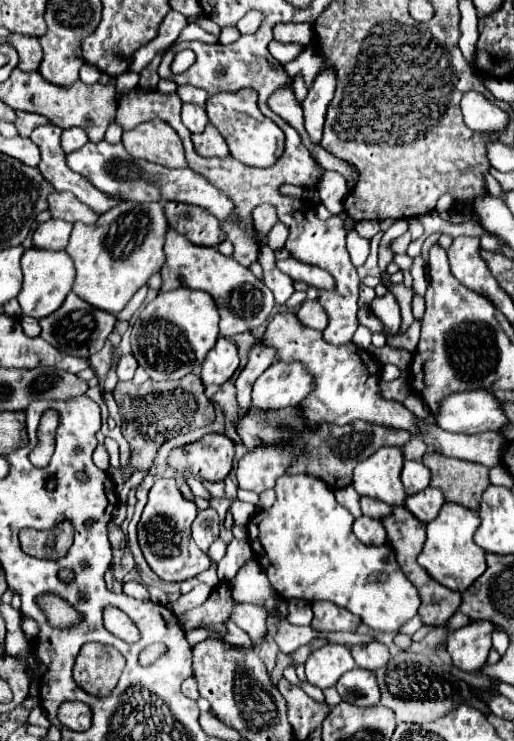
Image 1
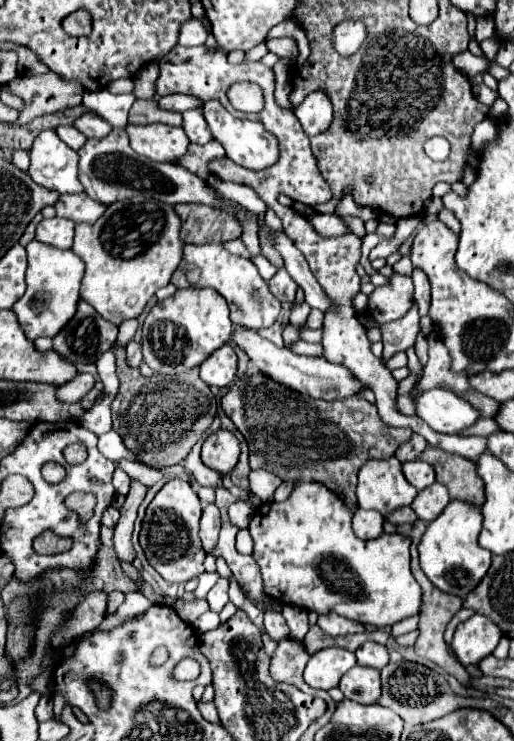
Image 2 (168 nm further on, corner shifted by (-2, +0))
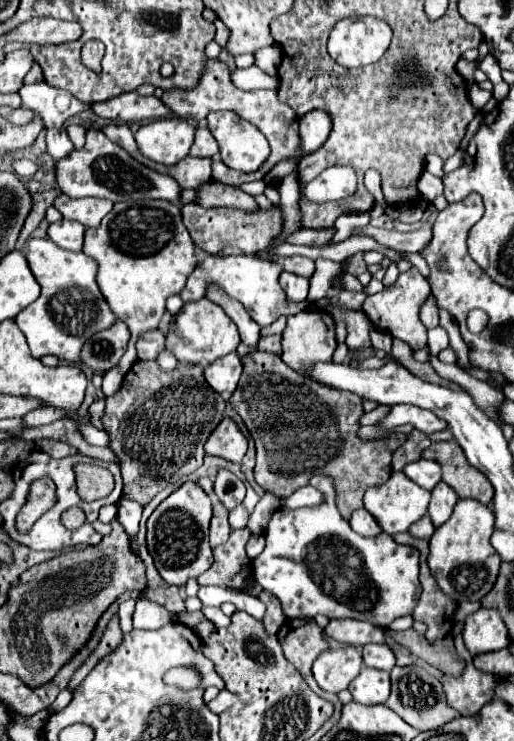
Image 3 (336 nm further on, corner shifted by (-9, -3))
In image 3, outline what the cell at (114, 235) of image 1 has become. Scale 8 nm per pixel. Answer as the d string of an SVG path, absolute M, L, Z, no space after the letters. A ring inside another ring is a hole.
M155 199L153 205L125 201L115 203L111 213L103 217L97 229L85 231L83 253L99 263L97 283L101 287L101 293L105 295L109 307L113 307L113 313L117 313L131 331L127 353L121 357L119 365L107 371L103 377L101 389L109 397L119 391L125 373L137 361L133 339L137 339L141 331L149 331L149 327L159 325L165 313L165 301L171 295L181 293L187 277L197 267L195 245L181 221L181 209L175 203L161 199Z

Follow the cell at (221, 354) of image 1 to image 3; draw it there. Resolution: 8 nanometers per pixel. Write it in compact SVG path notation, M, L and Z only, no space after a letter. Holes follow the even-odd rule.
M229 353L205 367L205 379L217 393L223 393L223 391L233 393L239 383L241 371L243 367L237 353Z

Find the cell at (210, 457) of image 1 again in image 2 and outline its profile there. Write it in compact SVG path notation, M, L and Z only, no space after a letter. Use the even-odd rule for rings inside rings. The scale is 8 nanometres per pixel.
M218 430L210 436L206 436L202 444L202 462L216 470L218 474L228 474L240 456L240 446L238 440L232 432L228 430Z

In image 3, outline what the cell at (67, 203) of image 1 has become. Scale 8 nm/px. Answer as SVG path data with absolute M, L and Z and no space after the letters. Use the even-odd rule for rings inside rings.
M59 193L53 205L61 211L63 219L79 221L85 227L99 227L101 219L113 209L113 203L107 199L93 199L93 197L73 199L67 197L65 193Z

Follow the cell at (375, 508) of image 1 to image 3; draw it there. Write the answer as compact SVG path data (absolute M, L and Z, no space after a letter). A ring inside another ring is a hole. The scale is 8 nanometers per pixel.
M425 515L423 519L419 519L419 521L409 529L409 533L411 533L413 537L419 537L419 539L429 539L429 537L433 535L433 531L435 531L435 527L433 527L429 515Z

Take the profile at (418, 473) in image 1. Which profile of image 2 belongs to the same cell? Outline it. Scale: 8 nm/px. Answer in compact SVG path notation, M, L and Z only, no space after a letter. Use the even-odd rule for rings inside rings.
M412 460L412 462L404 462L402 472L406 476L406 480L416 488L416 490L424 490L426 486L434 484L434 468L422 460Z

